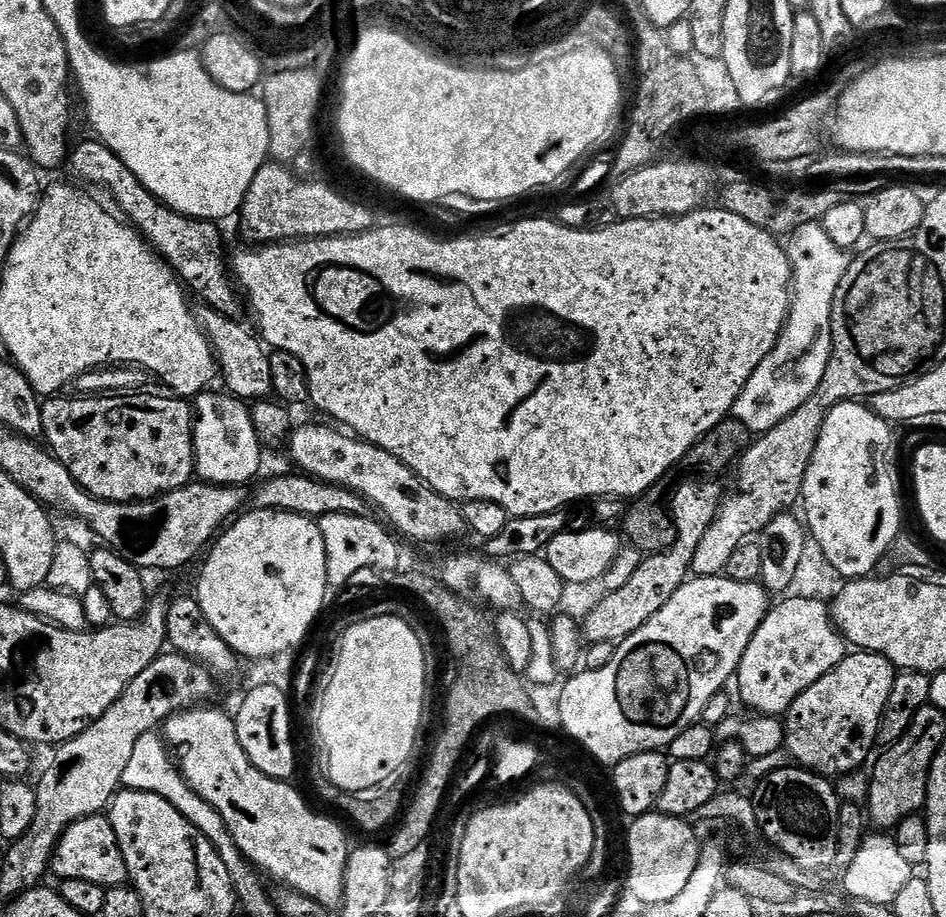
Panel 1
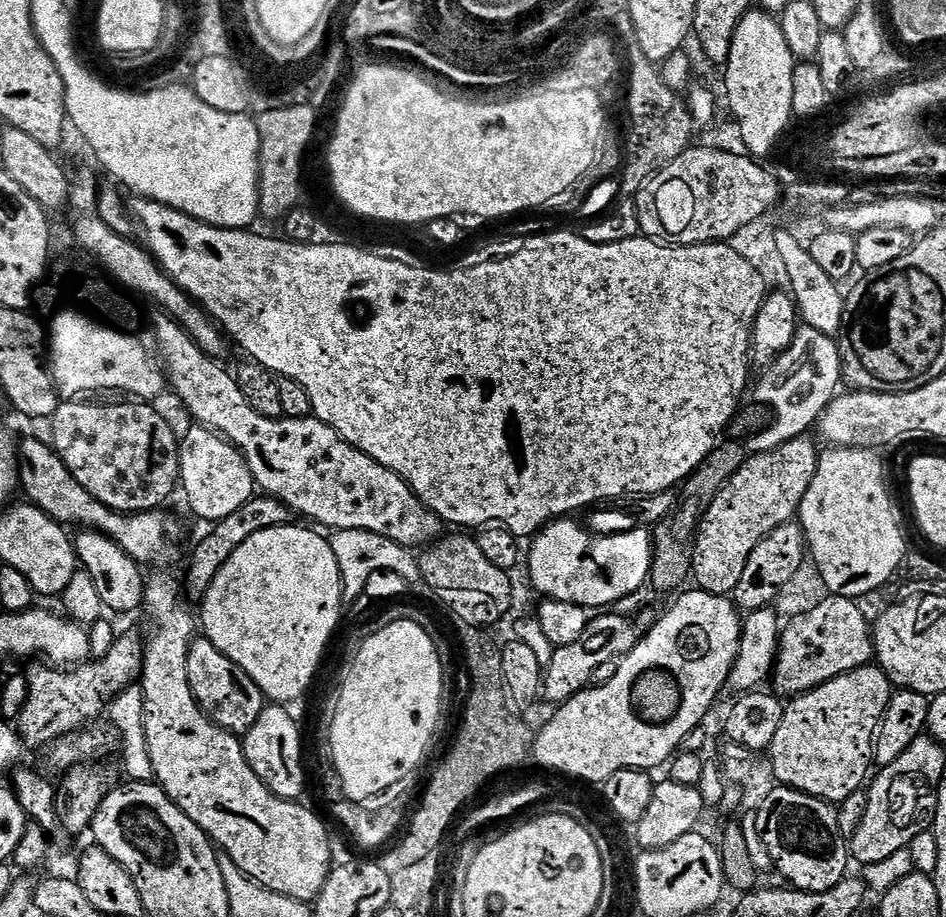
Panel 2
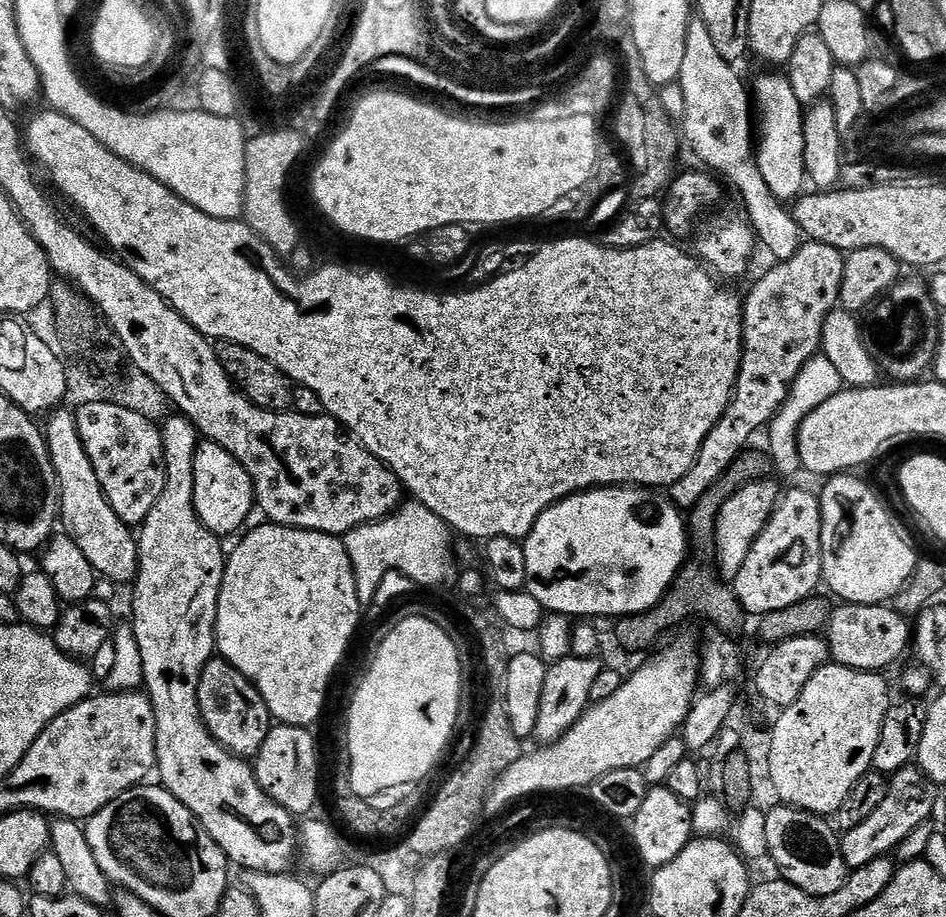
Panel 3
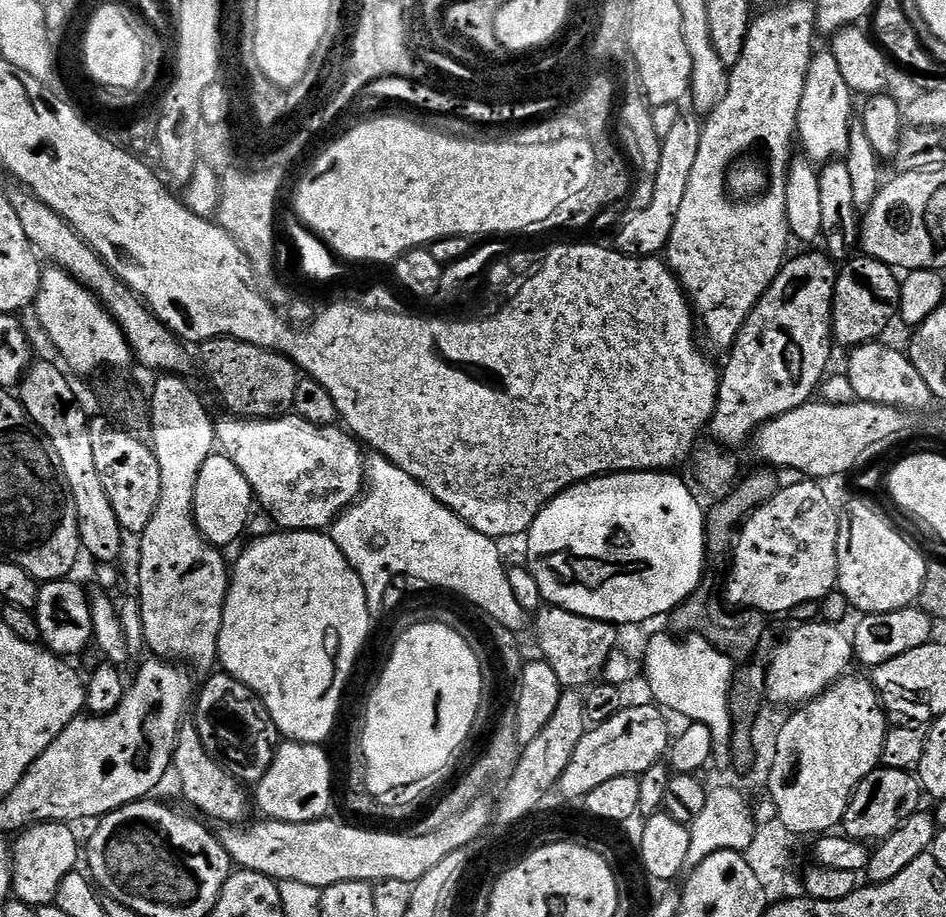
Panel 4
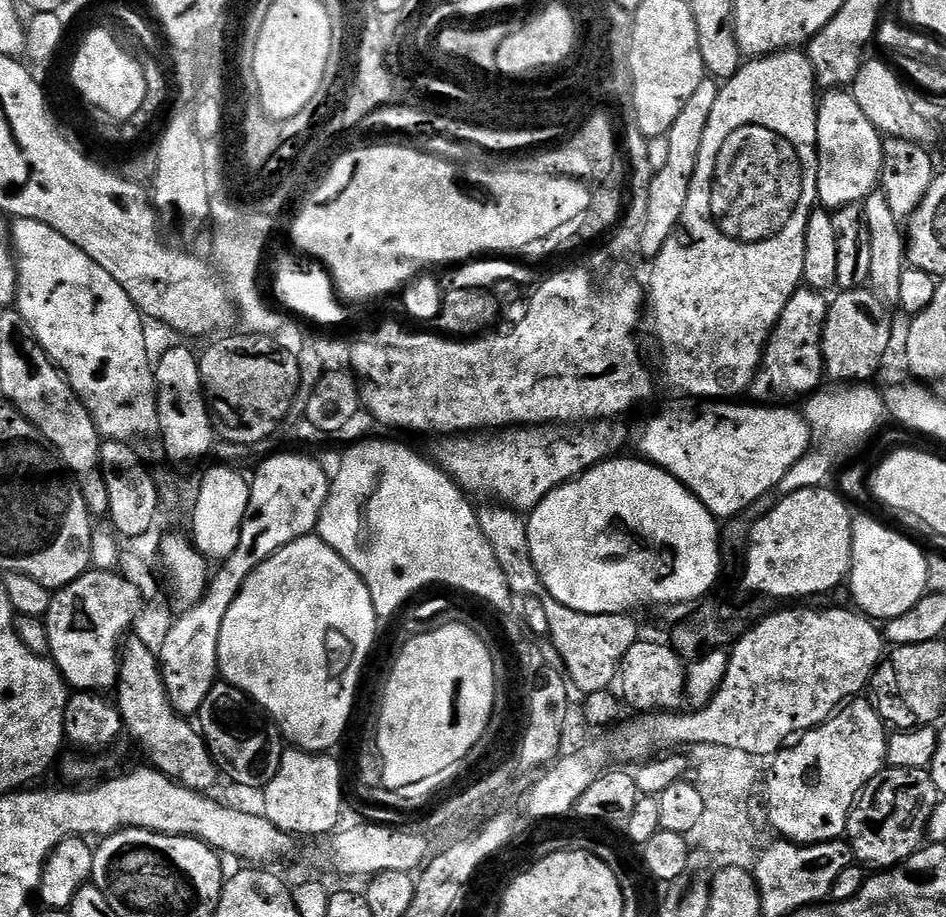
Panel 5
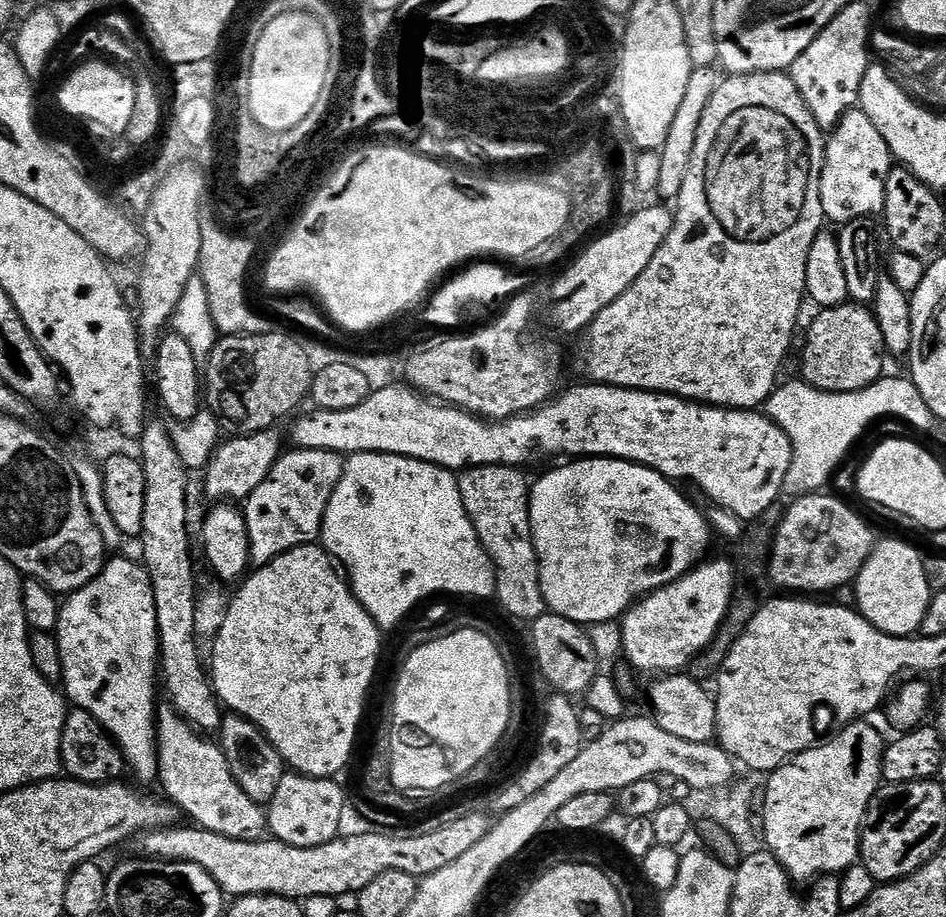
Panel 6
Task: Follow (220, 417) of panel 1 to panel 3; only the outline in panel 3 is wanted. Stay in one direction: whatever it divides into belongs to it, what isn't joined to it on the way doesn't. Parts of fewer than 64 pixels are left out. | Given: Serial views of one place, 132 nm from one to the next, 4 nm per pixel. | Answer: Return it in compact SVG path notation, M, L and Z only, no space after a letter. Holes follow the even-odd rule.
M211 442L197 443L194 454L194 506L205 528L215 536L227 538L254 512L254 489L248 472L222 446Z

